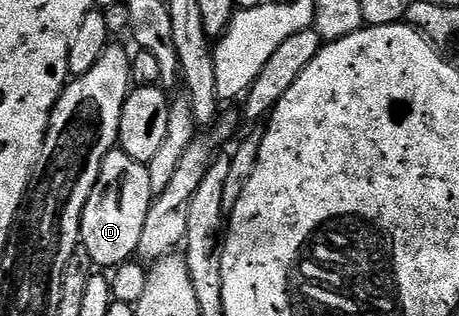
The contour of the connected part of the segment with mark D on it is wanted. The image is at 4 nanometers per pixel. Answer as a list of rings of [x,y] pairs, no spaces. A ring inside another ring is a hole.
[[[120,148],[109,150],[81,217],[80,245],[87,248],[94,267],[116,268],[136,255],[139,236],[143,236],[143,224],[147,224],[147,212],[153,207],[154,197],[155,184],[148,165],[127,156]]]

